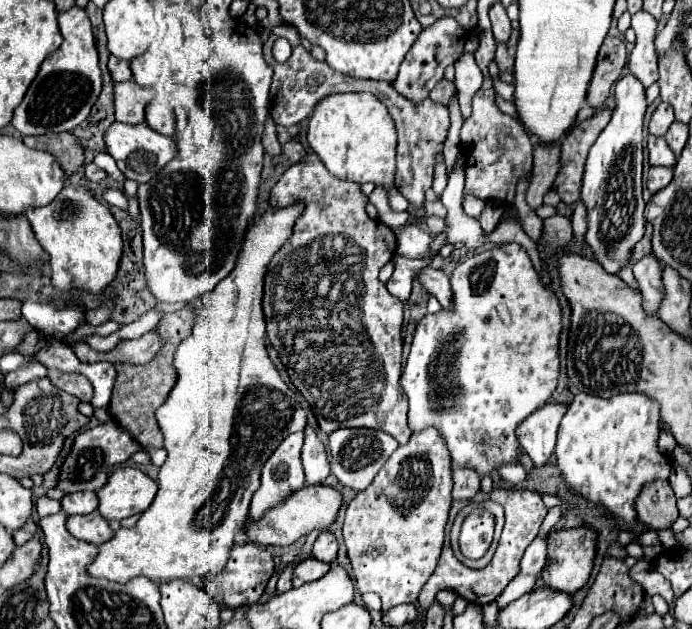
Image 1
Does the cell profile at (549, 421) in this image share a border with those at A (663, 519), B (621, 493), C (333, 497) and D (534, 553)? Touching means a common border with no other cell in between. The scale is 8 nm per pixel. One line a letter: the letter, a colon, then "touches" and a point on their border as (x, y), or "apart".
A: apart
B: touches (558, 428)
C: apart
D: apart

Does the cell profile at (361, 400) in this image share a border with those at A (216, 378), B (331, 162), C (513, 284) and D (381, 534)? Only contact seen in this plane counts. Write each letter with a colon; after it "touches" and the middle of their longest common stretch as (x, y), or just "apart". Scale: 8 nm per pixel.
A: touches (277, 252)
B: touches (331, 172)
C: touches (407, 400)
D: touches (407, 441)

